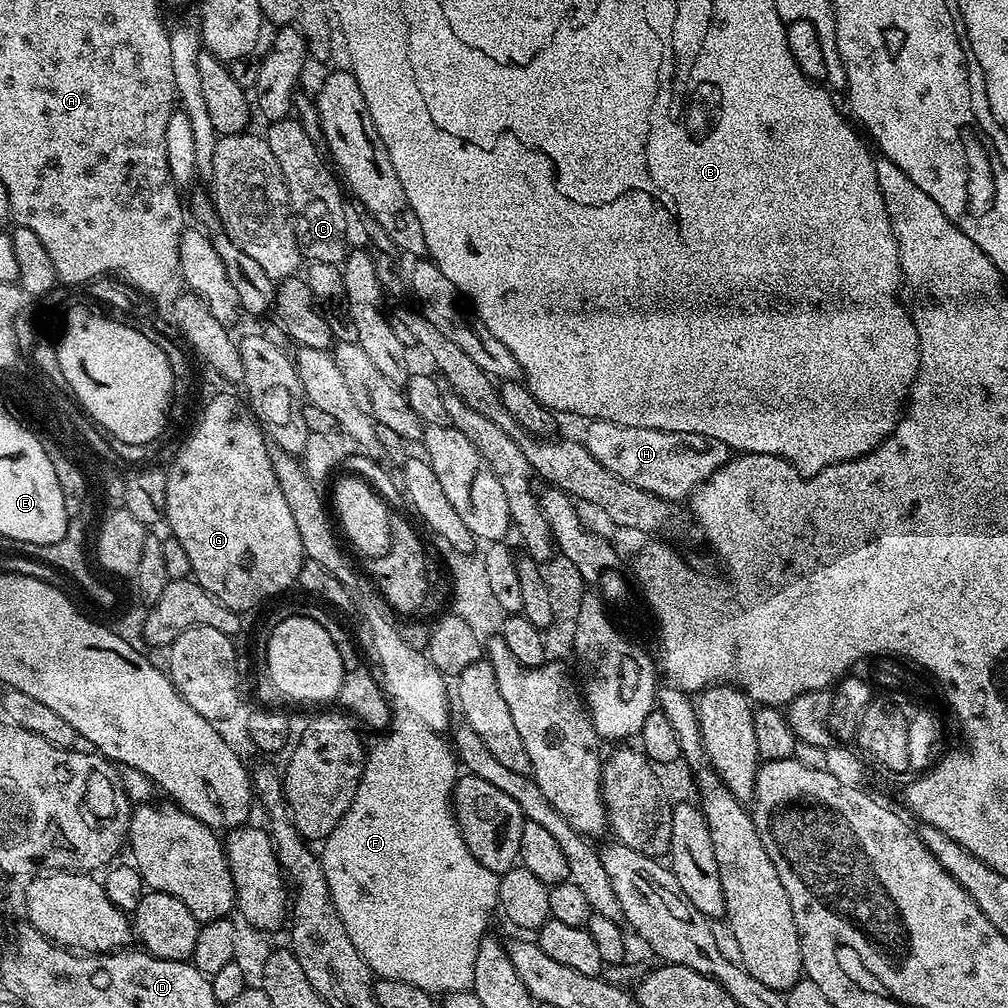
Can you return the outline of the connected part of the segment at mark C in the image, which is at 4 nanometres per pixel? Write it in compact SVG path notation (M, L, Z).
M295 118L273 120L267 127L268 145L274 153L274 158L278 158L278 166L282 166L282 178L288 184L292 214L296 222L296 241L301 257L308 262L343 265L350 245L348 216L344 213L345 193L342 191L341 181L334 175L325 153L316 149L311 134Z

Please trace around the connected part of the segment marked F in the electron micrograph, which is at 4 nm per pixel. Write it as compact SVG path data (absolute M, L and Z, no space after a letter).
M409 719L407 723L400 725L397 723L391 731L384 734L389 736L382 737L373 748L371 745L367 749L364 757L364 773L358 782L354 802L350 810L346 810L340 825L333 830L330 837L330 843L334 847L344 848L342 915L346 934L350 934L350 942L354 942L358 954L362 954L362 958L377 977L410 982L410 986L418 986L433 994L467 992L474 982L474 958L480 949L480 940L489 931L488 919L491 918L492 911L494 913L497 911L500 902L500 876L486 870L486 866L482 866L482 862L478 862L478 858L470 854L460 833L460 827L456 824L456 815L452 812L452 787L458 779L458 761L451 743L441 733L435 732L433 728L427 728L424 724L419 724L417 720Z

